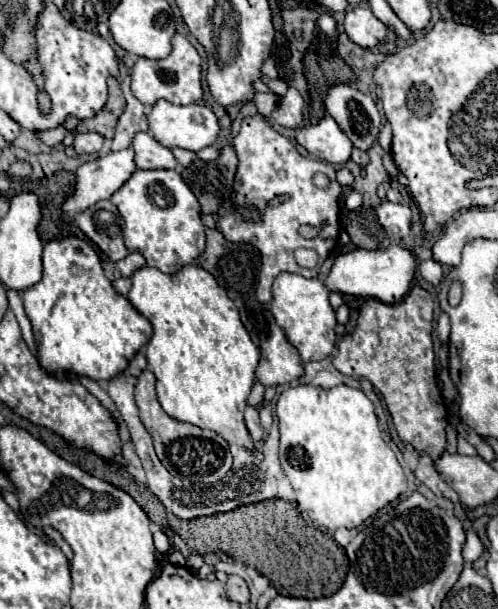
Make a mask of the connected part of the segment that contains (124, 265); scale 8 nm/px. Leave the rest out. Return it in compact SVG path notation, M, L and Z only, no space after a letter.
M132 252L132 254L128 254L124 260L120 260L116 266L118 266L120 274L122 274L124 278L128 278L128 276L132 276L138 268L144 268L144 266L146 266L146 260L144 260L144 256L140 256L138 252Z

